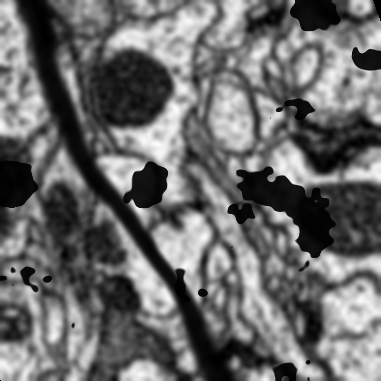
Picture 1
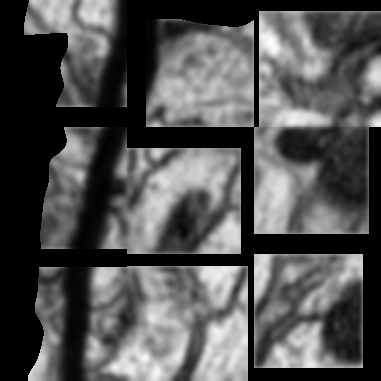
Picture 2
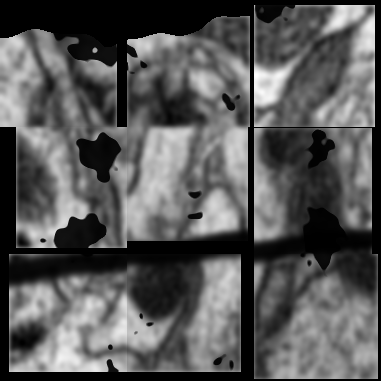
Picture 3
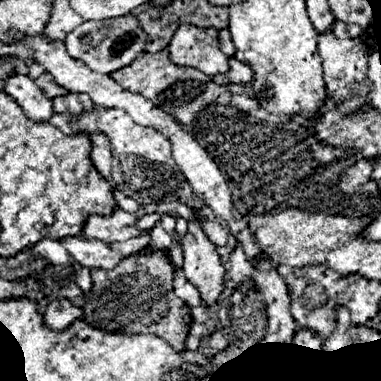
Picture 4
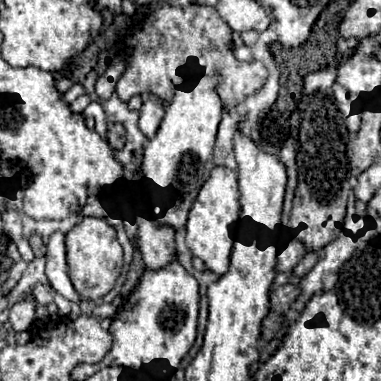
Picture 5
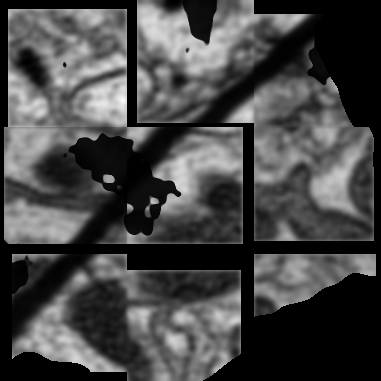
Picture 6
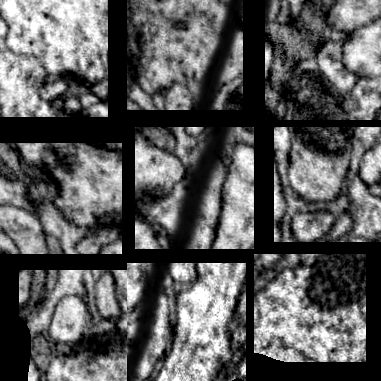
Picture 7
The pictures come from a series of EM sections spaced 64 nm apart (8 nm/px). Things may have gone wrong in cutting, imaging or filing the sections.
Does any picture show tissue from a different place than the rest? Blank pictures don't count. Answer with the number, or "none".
4

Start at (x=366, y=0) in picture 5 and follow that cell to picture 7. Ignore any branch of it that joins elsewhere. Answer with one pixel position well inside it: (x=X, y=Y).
(x=367, y=0)

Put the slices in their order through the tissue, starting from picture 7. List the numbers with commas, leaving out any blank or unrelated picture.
7, 2, 5, 6, 3, 1

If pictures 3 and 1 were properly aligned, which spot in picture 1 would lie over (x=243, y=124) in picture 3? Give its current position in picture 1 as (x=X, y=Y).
(x=160, y=344)

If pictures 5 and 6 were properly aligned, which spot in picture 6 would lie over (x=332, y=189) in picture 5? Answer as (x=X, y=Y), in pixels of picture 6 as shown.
(x=169, y=286)

